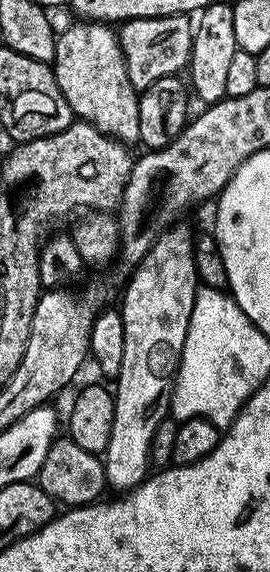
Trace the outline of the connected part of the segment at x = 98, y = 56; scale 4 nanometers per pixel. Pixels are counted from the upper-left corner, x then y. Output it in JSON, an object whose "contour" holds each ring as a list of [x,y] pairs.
{"contour":[[[102,22],[75,23],[56,39],[56,61],[54,69],[58,88],[66,96],[73,115],[79,121],[87,122],[106,138],[121,144],[139,143],[138,91],[130,84],[126,64],[117,31]]]}

